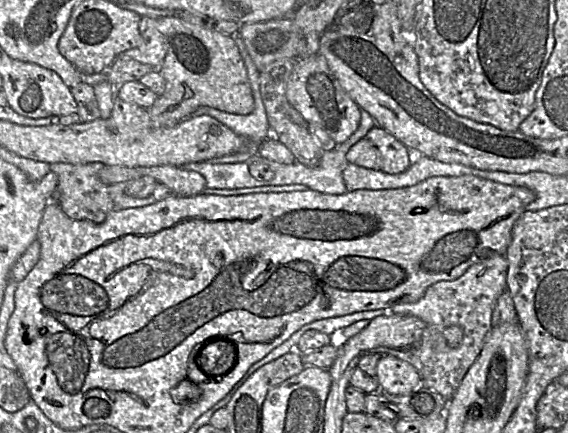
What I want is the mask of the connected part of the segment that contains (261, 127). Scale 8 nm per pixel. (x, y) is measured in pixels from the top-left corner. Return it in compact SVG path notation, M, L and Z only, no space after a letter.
M230 35L233 37L239 52L241 54L241 57L245 63L246 69L247 69L247 75L249 79L249 83L252 89L252 94L254 97L254 109L253 111L248 115L239 115L239 114L233 114L233 113L227 113L220 111L218 109L209 107L209 106L202 106L196 109L192 115L209 115L216 120L218 120L220 123L224 124L228 128L230 128L234 133L242 137L245 141L245 146L230 155L222 156L219 158L214 158L205 162L211 163L211 164L224 164L224 163L238 163L238 162L248 162L252 159L253 156L255 156L258 153L258 149L261 146L262 142L272 137L272 131L268 123L266 110L264 106L264 102L262 100L261 92L260 92L260 84L259 84L259 71L253 62L245 43L241 39L240 35Z

